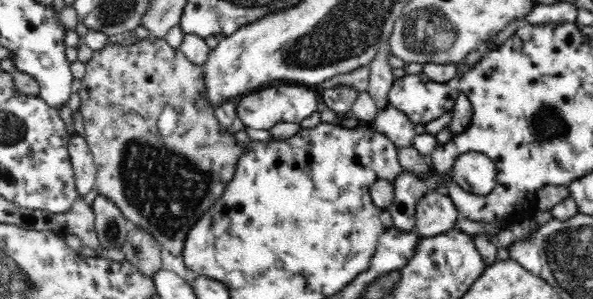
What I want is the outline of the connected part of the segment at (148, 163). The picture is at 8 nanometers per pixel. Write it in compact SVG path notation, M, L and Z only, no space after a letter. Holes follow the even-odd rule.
M149 37L146 41L138 41L136 45L122 47L109 43L100 51L93 51L92 57L85 63L85 75L82 87L79 90L80 110L84 118L84 135L88 141L91 153L97 164L96 183L100 194L116 203L124 218L138 228L144 228L152 234L160 247L167 249L172 255L180 255L187 236L205 211L213 206L213 203L226 191L227 183L235 174L235 165L240 161L240 155L244 153L244 145L238 146L234 140L233 133L219 133L220 126L214 116L214 108L207 101L207 89L204 88L203 66L194 64L179 49L173 48L165 38ZM165 107L171 107L176 117L176 129L169 135L162 135L158 129L158 119Z

